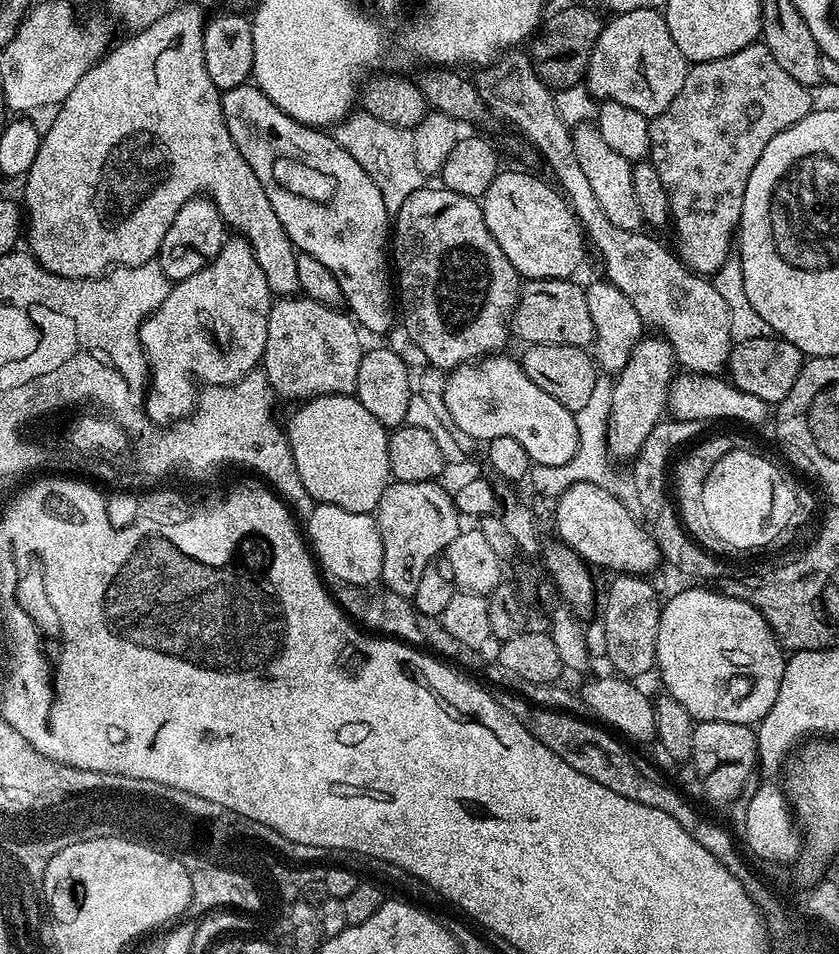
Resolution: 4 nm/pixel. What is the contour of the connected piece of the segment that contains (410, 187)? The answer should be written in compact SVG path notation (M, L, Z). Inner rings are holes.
M358 110L349 115L347 120L335 125L334 137L377 184L390 214L402 210L402 202L406 202L410 194L425 187L426 177L418 166L418 158L414 158L414 138L409 129L390 126L369 112Z

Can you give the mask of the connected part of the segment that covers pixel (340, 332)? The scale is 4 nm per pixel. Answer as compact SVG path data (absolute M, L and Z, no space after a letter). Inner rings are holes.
M297 294L277 299L272 305L266 322L266 350L262 371L273 393L284 400L303 402L315 396L351 396L358 382L358 366L366 351L360 345L361 329L347 311L314 302L309 296Z

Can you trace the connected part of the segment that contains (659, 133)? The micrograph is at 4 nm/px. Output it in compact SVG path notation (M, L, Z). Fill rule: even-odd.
M757 42L726 58L692 64L686 74L686 82L682 82L682 90L678 90L678 98L674 98L662 114L651 117L650 159L670 198L670 228L676 231L676 240L680 243L678 255L693 272L714 274L722 262L728 260L740 226L750 170L754 170L758 158L762 158L762 150L766 150L766 142L770 142L774 134L782 134L782 130L813 111L814 103L808 92L811 92L809 85L790 78L790 74L778 66L768 47Z

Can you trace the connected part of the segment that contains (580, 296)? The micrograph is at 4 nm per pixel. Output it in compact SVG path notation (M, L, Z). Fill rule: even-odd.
M575 279L567 280L530 280L523 285L520 302L512 313L510 328L524 339L525 345L530 344L569 344L575 348L587 349L596 339L594 322L590 320L590 306L586 306L586 294Z

